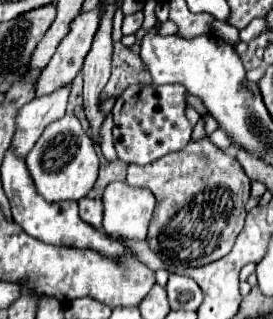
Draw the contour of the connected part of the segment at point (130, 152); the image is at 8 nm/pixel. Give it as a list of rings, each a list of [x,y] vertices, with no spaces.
[[[132,84],[116,100],[114,116],[114,148],[118,158],[128,164],[150,164],[170,152],[182,150],[190,142],[192,124],[188,122],[186,110],[188,90],[178,84],[150,86],[150,84]]]

